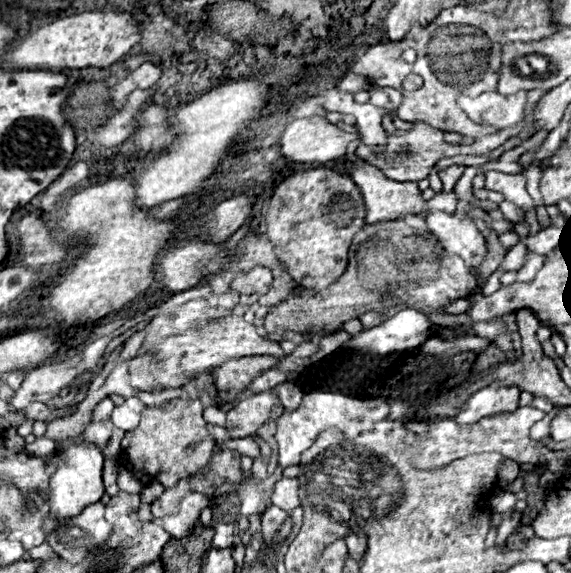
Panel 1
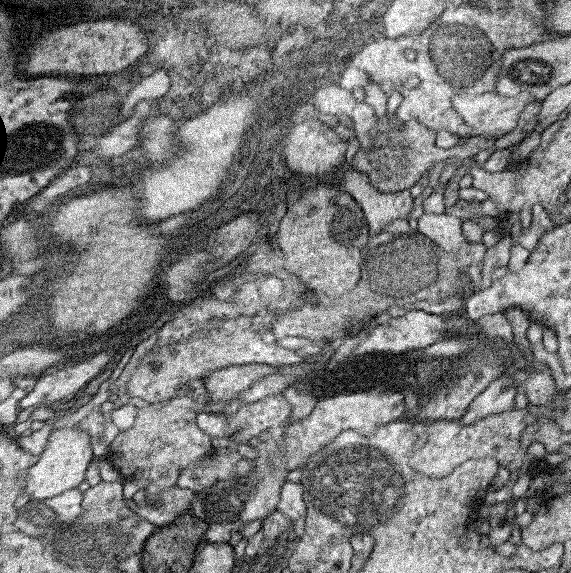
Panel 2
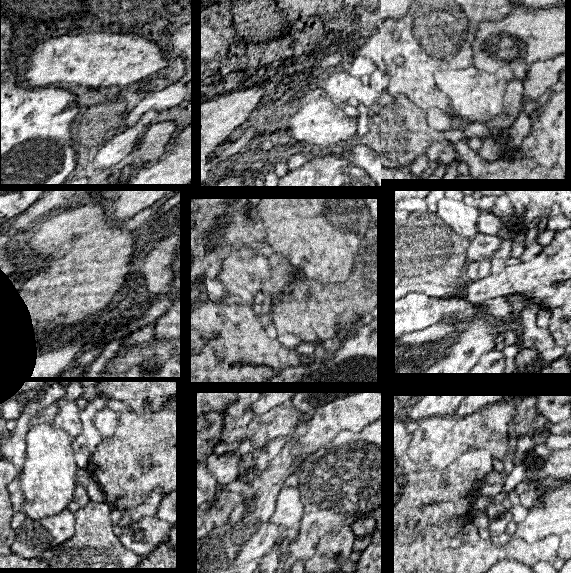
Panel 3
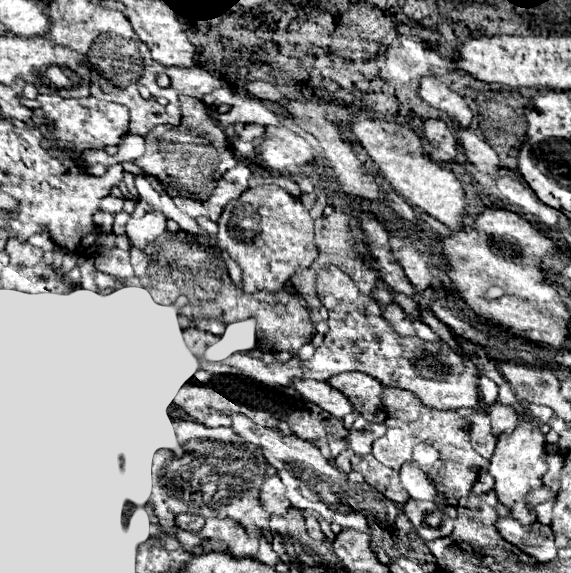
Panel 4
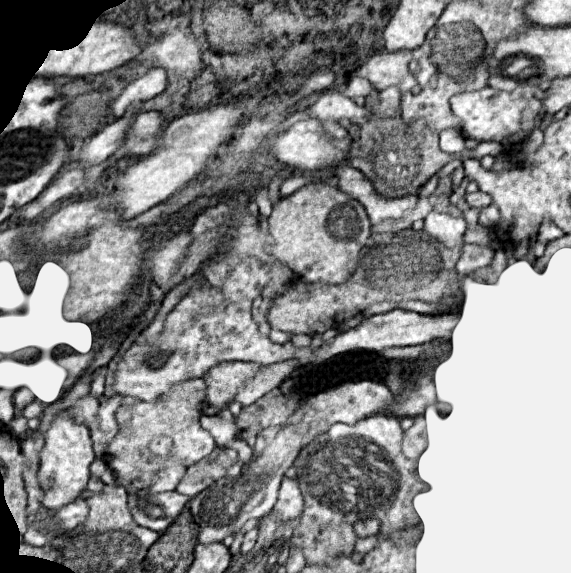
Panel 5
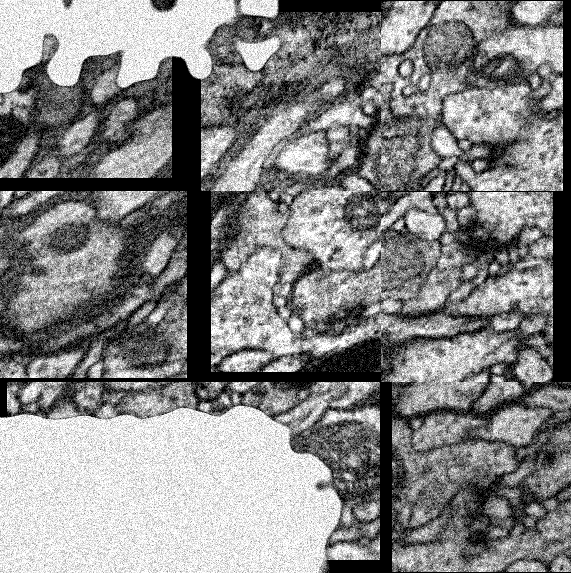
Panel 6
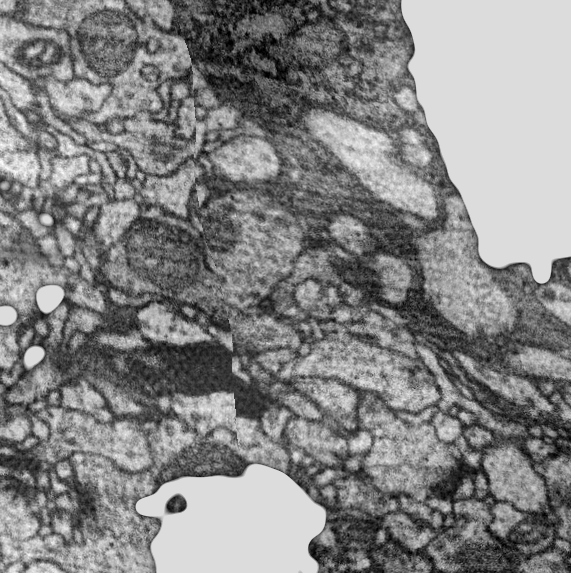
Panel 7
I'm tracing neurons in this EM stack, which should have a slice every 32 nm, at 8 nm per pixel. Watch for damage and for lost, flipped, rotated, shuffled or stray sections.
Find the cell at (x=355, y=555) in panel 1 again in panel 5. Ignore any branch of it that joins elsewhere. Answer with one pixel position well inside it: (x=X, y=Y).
(x=363, y=528)

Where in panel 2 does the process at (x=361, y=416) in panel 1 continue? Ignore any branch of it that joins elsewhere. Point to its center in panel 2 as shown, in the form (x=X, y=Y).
(x=369, y=412)

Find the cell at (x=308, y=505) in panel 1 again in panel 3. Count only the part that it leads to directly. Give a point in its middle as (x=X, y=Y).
(x=429, y=536)

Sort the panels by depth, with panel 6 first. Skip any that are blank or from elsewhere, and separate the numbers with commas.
6, 4, 5, 3, 2, 7, 1

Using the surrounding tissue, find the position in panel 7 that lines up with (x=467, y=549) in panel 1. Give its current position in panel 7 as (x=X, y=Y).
(x=99, y=551)

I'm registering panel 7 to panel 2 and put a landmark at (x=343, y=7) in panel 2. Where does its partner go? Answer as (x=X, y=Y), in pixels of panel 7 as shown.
(x=215, y=28)

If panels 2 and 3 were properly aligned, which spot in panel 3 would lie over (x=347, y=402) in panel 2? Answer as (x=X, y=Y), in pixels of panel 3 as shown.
(x=342, y=404)

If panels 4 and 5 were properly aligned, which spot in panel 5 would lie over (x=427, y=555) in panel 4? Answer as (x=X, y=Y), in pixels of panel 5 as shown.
(x=158, y=546)

